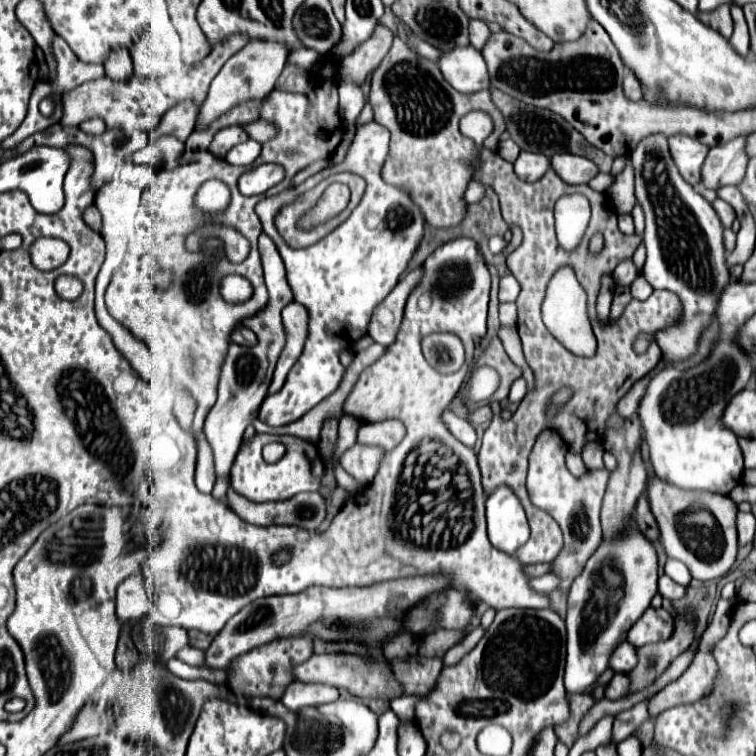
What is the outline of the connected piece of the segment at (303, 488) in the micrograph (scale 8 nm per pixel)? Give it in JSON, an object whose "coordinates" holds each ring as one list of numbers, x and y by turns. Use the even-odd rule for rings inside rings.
{"coordinates":[[258,433,236,455,236,461,232,465,232,489,236,489,236,493,240,495,246,495,248,501,284,501,294,497,296,493,319,492,323,471,321,461,314,461,312,464,312,460,308,459,306,441,292,435],[266,443,282,443,286,447,286,453,280,461,266,463,262,459,262,447]]}

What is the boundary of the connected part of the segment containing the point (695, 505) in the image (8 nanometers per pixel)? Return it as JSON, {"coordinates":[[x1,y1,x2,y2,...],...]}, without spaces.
{"coordinates":[[648,471,646,493,652,513,658,521,662,545,668,557,682,561,690,569,692,577,698,581,716,579,730,571,738,551,736,537,738,509,728,495,710,491,684,491,680,487,664,483,652,471]]}

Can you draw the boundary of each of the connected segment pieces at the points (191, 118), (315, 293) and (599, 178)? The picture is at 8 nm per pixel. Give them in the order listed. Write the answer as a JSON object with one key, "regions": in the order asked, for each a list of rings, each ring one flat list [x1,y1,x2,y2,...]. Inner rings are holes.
{"regions":[[[184,101,184,103,172,107,162,117,162,123,158,127,158,135,174,135,176,139,186,141,188,135,194,131,196,113,198,113,198,109,190,101]],[[366,123,358,127,356,137,348,149,348,155,342,163,326,167,324,171,308,177,300,187,292,193,282,193,276,197,266,197,256,205,256,213,262,221,264,233,276,243,278,253,284,259,288,283,294,291,294,299,308,309,308,339,298,357,296,365,290,369,284,387,268,395,260,405,260,421,272,427,288,425,300,419,306,411,310,411,316,403,336,391,344,367,338,361,338,353,342,349,350,349,356,341,366,335,368,321,376,305,392,291,398,283,398,277,406,269,408,261,416,253,422,233,424,233,424,217,422,211,412,203,412,199,402,191,382,181,380,169,388,155,388,129,378,123],[350,171,358,173,366,179,366,191,360,205,352,211,352,215,340,223,330,235,320,239,316,245,306,249,292,249,280,237,274,227,274,215,282,205,292,201,298,193,308,191,318,185,320,179,328,177,328,173]],[[598,173,588,185,592,187,592,189,596,189,596,191,606,191,608,187,610,187,610,183,612,183,612,175,604,175,604,173]]]}

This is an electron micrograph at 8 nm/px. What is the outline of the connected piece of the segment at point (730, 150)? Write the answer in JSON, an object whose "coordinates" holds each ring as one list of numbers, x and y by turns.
{"coordinates":[[736,137,722,147,712,147,702,167,700,183,706,189,720,189,726,185,738,185,744,179,748,157,744,153,744,137]]}

